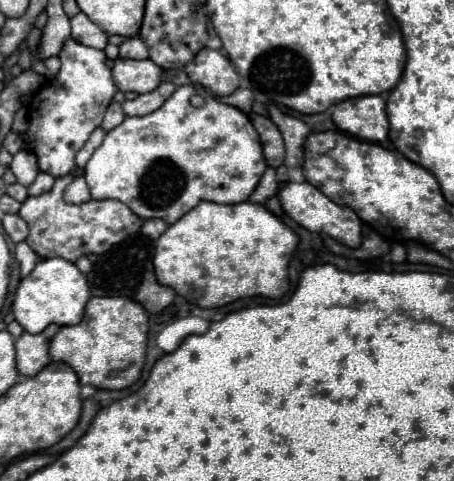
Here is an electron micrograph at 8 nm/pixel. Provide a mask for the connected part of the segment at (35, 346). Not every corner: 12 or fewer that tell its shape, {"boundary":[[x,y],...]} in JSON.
{"boundary":[[50,324],[40,334],[24,332],[16,340],[16,366],[36,376],[50,362],[48,346],[60,330]]}

